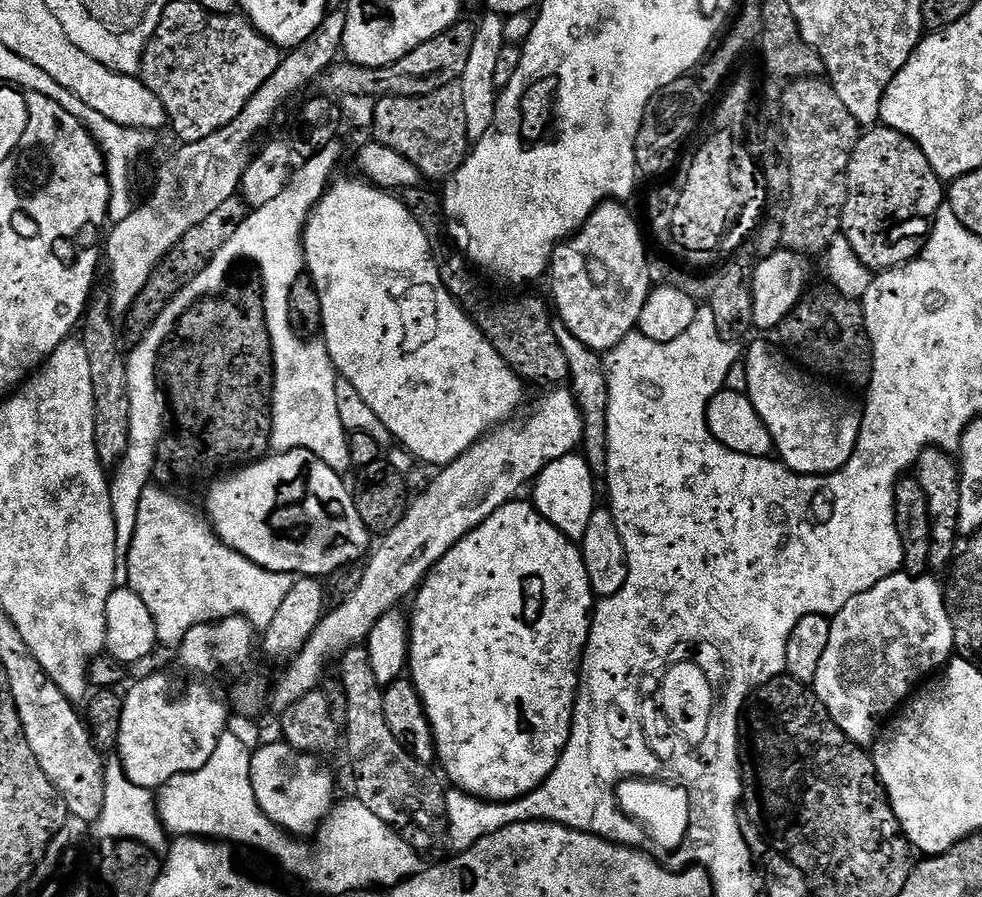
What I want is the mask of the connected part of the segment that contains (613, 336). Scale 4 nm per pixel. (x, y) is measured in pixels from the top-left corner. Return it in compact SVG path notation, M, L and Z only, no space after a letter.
M605 202L598 205L576 234L568 237L552 251L551 303L554 305L555 315L559 323L564 324L566 330L574 334L574 338L578 338L578 342L601 354L607 354L614 346L618 346L618 342L622 342L622 338L637 331L642 306L646 306L648 293L654 287L648 273L649 249L644 249L644 236L640 233L635 218L624 208L627 207L620 202Z

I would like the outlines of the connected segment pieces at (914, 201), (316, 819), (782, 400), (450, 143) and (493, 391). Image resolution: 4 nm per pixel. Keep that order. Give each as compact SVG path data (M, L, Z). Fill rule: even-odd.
M876 126L871 130L865 131L860 139L856 141L856 146L852 149L852 157L848 163L848 197L846 198L844 213L840 215L840 230L842 235L850 242L854 254L858 254L860 261L867 268L871 268L873 273L887 272L890 268L899 268L901 264L909 264L911 260L916 259L924 250L924 243L928 240L928 236L932 232L932 226L937 212L941 211L945 207L945 204L945 181L941 180L938 174L934 174L930 162L926 162L926 154L922 154L922 150L913 140L906 138L902 134L898 134L893 128Z
M283 742L267 744L254 756L254 798L261 810L285 832L300 838L311 837L334 806L332 776L315 756L289 749Z
M764 340L754 341L748 352L746 348L742 368L744 364L744 376L748 379L746 395L754 410L758 410L762 422L766 422L766 430L770 430L775 455L791 472L809 476L837 472L850 462L856 449L861 409L857 405L855 408L840 393L843 391L839 387L809 374L773 344Z
M452 88L410 98L379 97L370 132L376 135L373 136L375 143L398 150L398 154L409 160L425 181L447 181L460 169L470 151L464 103L459 91Z
M361 178L361 180L333 179L330 187L324 193L324 196L321 197L320 203L312 209L312 214L308 217L308 222L304 226L304 238L302 243L304 245L304 262L306 265L306 272L307 275L311 276L314 287L320 293L321 322L323 324L322 342L326 347L328 347L328 353L332 359L332 365L336 367L337 373L339 373L343 379L348 380L350 382L350 386L354 386L354 390L358 390L358 394L362 394L362 402L366 402L366 406L370 406L370 410L374 410L374 414L378 414L378 418L382 418L382 426L386 426L390 430L393 441L395 441L397 445L399 443L405 444L405 446L408 447L418 459L425 460L428 464L436 464L435 466L443 466L449 464L450 462L454 462L461 456L462 453L466 450L470 450L470 446L474 446L477 440L481 440L482 437L487 434L487 432L491 432L493 428L499 428L505 422L511 421L508 419L510 419L511 416L519 410L520 403L524 400L524 388L526 389L526 384L525 381L521 380L520 377L517 376L513 368L510 367L510 365L508 365L502 357L500 357L498 350L494 350L494 346L486 339L486 337L484 337L484 332L476 325L475 320L473 320L472 317L460 307L459 303L457 303L454 297L452 297L446 290L446 286L438 274L438 266L436 265L436 261L432 255L432 244L430 243L430 238L426 233L424 233L422 226L416 220L416 217L413 216L411 208L407 208L407 206L404 205L404 203L401 202L395 195L387 196L386 193L379 192L376 188L379 187L373 186L367 179L364 178Z

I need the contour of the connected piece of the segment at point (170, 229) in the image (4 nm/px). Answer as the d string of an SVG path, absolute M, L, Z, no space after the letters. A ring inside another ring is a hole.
M333 9L329 11L325 17L323 22L319 26L319 30L315 32L314 35L304 45L301 45L298 49L291 49L282 59L275 70L274 74L270 74L270 78L266 78L266 82L262 82L262 86L260 89L254 93L252 96L247 97L243 102L244 109L242 107L235 113L233 121L230 122L229 125L222 126L218 131L214 134L210 134L208 138L202 139L200 142L194 142L193 144L183 144L179 145L178 150L176 153L173 154L172 158L165 162L164 165L160 168L160 173L156 176L156 189L152 192L152 197L149 198L148 201L145 202L144 205L133 207L132 213L126 218L122 218L122 222L118 222L117 224L112 224L110 230L112 233L107 233L106 236L106 244L108 240L108 252L106 248L106 264L108 260L108 284L107 287L110 289L110 299L112 301L112 311L115 313L117 317L124 316L127 317L129 312L132 309L132 303L140 296L141 290L148 284L148 279L151 277L157 268L167 259L169 252L172 251L173 248L176 247L176 244L180 239L183 238L186 233L191 230L193 226L198 226L198 222L203 222L204 219L210 218L210 213L214 210L218 210L218 206L222 206L222 202L226 202L227 200L233 199L240 191L240 183L242 182L242 178L244 177L244 171L246 170L246 166L248 165L248 161L250 159L250 151L248 152L248 143L251 142L252 139L255 138L256 135L259 134L263 128L268 128L272 124L272 119L275 118L276 115L280 112L280 107L283 106L287 100L292 100L295 98L296 95L299 94L300 91L303 90L304 87L315 85L317 77L319 77L322 73L325 72L329 68L329 66L335 63L339 56L341 55L343 49L343 41L344 41L344 34L345 34L345 26L346 26L346 16L345 11L343 9L336 10Z

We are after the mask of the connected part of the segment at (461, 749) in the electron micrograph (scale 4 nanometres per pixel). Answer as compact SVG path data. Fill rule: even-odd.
M517 498L509 500L503 504L498 510L494 510L494 514L490 514L490 518L486 518L486 522L482 522L470 534L463 536L460 541L454 545L452 549L445 554L436 565L429 570L428 575L424 577L424 583L416 589L412 604L412 620L410 616L410 627L408 628L408 659L406 661L407 671L410 673L412 685L418 690L418 694L424 703L424 709L428 715L428 721L432 727L434 734L434 742L436 743L436 754L438 764L444 767L443 775L453 780L455 787L461 792L469 792L472 796L477 796L479 800L489 802L503 802L506 800L516 800L519 796L530 794L536 788L544 785L544 780L556 768L556 764L560 760L560 755L564 753L564 748L568 744L568 739L572 733L572 711L576 705L576 691L580 688L580 660L584 657L584 647L588 645L588 631L592 625L592 613L594 611L594 597L592 595L592 587L588 581L586 574L586 562L582 558L577 541L571 540L566 534L562 534L552 523L540 515L531 503L523 504L523 499Z

